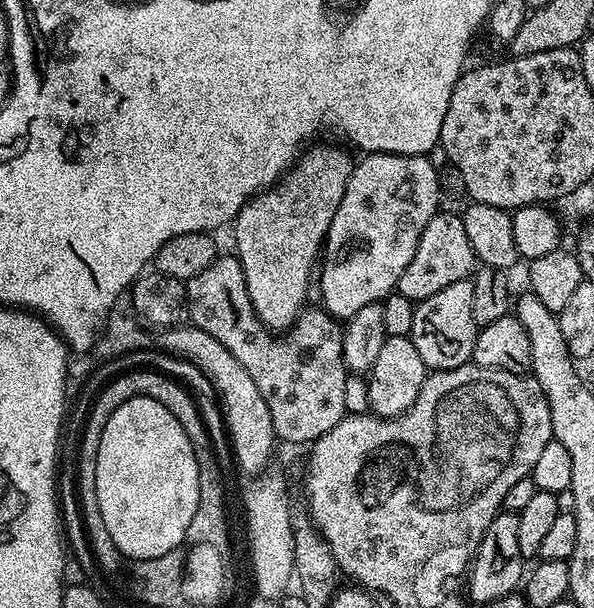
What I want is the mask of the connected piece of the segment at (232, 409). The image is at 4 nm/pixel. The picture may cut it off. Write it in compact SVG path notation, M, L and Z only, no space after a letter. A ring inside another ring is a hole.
M178 326L162 332L160 337L164 350L174 351L187 358L200 369L201 375L211 384L213 397L218 402L218 409L222 413L226 435L238 468L244 474L245 472L255 473L254 475L262 474L268 468L267 460L270 459L275 445L277 446L277 438L273 419L269 419L269 407L265 407L265 398L261 396L257 383L253 383L249 371L245 371L245 367L242 367L241 363L233 358L233 355L217 339L213 338L213 335L195 326Z

